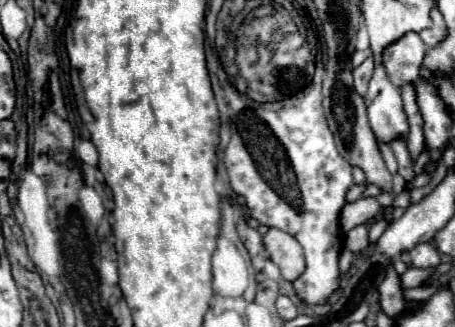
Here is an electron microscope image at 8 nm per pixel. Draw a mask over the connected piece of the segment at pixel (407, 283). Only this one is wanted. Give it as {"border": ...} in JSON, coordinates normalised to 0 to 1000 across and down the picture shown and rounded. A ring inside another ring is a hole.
{"border":[[[899,817],[886,841],[881,841],[881,878],[921,878],[925,865],[934,865],[934,853],[952,835],[952,823],[943,829],[916,829],[908,817]]]}

